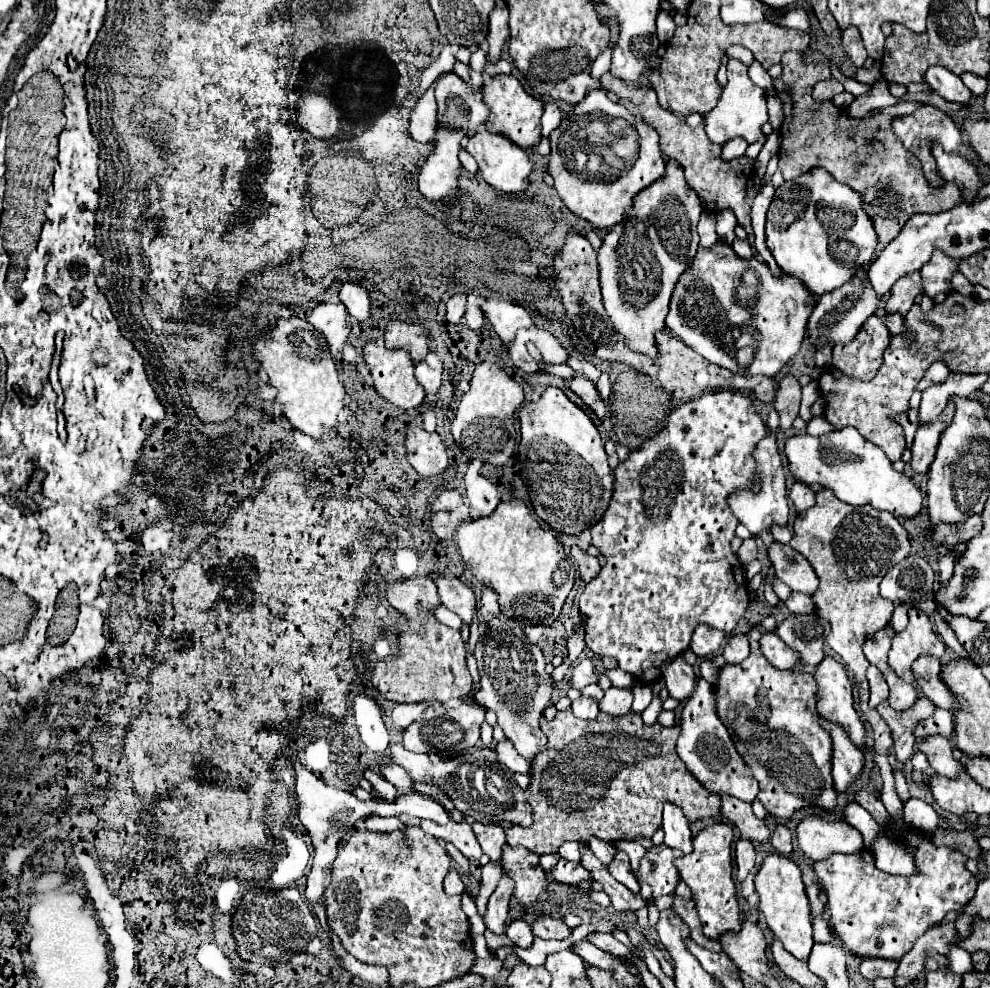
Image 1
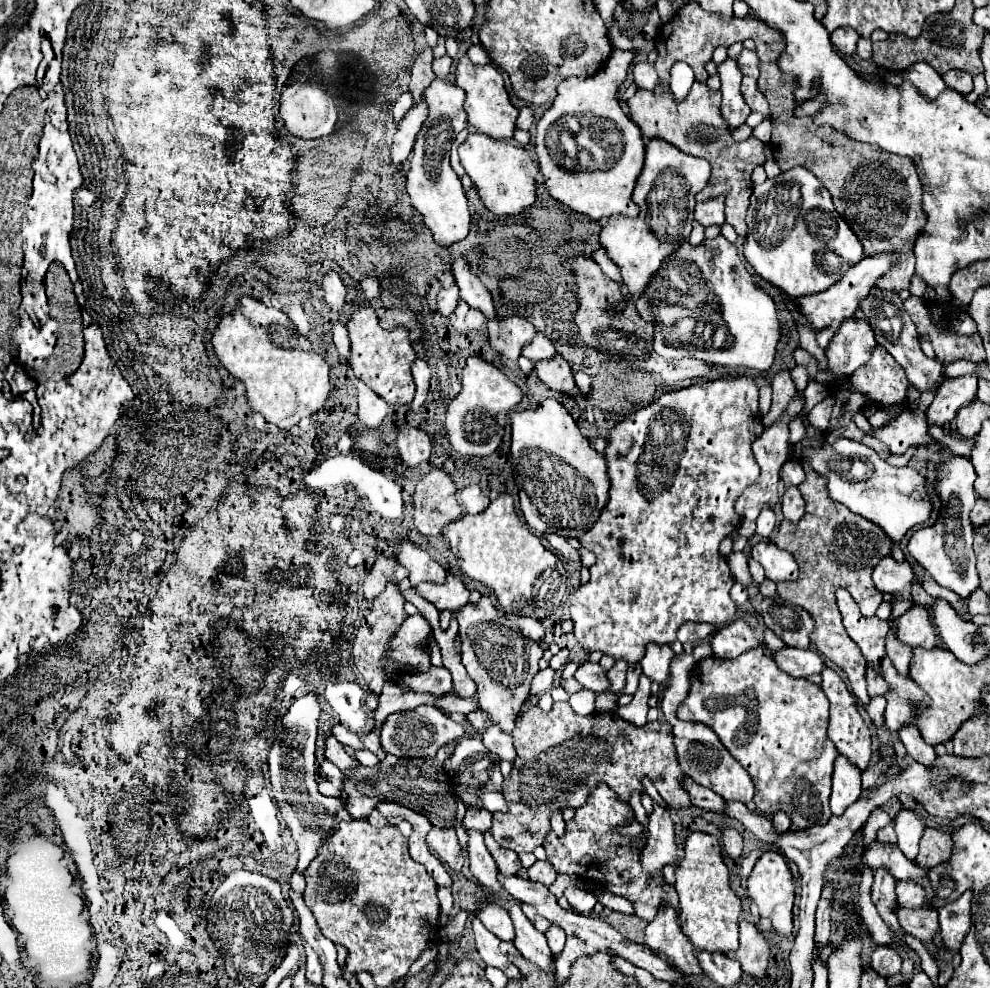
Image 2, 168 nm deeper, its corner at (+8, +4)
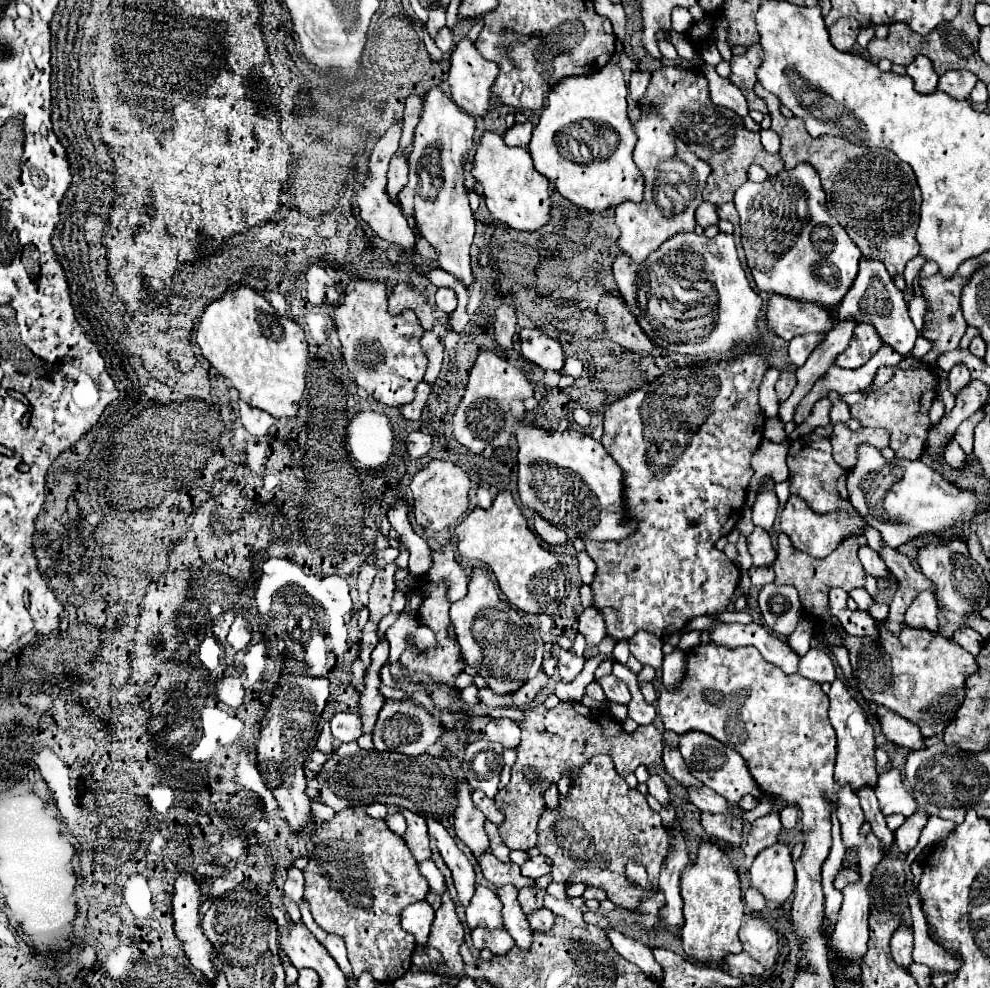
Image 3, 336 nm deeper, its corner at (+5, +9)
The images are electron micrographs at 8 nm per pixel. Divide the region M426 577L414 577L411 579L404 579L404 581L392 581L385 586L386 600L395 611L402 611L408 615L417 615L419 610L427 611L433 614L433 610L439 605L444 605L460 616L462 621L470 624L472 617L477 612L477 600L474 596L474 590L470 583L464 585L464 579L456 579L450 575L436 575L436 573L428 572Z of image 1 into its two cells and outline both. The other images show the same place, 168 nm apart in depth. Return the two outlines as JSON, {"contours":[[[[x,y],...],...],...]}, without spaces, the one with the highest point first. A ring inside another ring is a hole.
{"contours":[[[[433,572],[427,574],[430,580],[435,583],[441,605],[460,616],[465,623],[470,624],[474,613],[477,612],[477,600],[470,583],[464,585],[462,577],[456,579],[456,576],[436,575]]],[[[428,576],[392,581],[387,584],[386,600],[395,611],[417,615],[419,610],[424,610],[433,614],[433,610],[441,605],[435,583]]]]}

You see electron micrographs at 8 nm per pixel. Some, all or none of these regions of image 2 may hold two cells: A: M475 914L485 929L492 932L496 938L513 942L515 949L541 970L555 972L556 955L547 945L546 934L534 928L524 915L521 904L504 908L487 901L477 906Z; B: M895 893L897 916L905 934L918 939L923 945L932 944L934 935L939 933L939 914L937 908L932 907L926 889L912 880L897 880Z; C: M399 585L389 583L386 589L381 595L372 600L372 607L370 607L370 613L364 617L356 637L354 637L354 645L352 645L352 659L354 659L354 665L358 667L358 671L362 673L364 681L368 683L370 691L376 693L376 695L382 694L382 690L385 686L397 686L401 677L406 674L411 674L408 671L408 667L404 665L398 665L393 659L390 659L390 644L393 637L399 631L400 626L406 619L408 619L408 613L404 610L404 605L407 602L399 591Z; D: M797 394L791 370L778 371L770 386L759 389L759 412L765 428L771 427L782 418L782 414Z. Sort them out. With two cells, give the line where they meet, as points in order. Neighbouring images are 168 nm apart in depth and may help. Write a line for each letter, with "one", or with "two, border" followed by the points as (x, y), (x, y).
A: two, border (507, 908), (506, 912), (514, 927), (513, 941)
B: two, border (898, 906), (911, 908), (931, 907)
C: one
D: two, border (770, 385), (769, 408), (762, 416)

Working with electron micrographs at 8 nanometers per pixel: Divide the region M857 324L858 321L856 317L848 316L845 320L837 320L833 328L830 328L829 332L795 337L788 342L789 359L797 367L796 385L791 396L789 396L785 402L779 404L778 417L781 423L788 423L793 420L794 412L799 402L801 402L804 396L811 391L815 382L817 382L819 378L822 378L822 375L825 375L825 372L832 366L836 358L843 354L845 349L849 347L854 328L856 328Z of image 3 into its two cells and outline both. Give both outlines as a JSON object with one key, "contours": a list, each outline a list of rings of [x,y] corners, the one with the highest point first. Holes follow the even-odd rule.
{"contours":[[[[848,316],[845,320],[837,320],[833,328],[825,333],[824,340],[814,348],[814,352],[807,358],[805,364],[797,368],[793,393],[785,402],[779,404],[778,417],[781,423],[793,420],[799,402],[811,391],[815,382],[825,375],[836,358],[849,347],[857,324],[858,321],[853,316]]],[[[825,333],[810,336],[795,337],[788,342],[789,359],[797,368],[804,365],[807,358],[814,352],[814,348],[824,340]]]]}

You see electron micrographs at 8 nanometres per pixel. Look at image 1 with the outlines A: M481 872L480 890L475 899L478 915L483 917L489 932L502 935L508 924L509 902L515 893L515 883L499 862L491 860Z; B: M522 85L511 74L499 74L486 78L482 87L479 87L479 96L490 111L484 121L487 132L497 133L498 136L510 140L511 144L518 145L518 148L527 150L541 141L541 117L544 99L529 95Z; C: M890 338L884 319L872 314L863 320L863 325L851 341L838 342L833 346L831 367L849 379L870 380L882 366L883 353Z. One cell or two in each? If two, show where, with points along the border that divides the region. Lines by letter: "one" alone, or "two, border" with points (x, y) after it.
A: two, border (503, 870), (489, 895), (483, 917)
B: one
C: one

